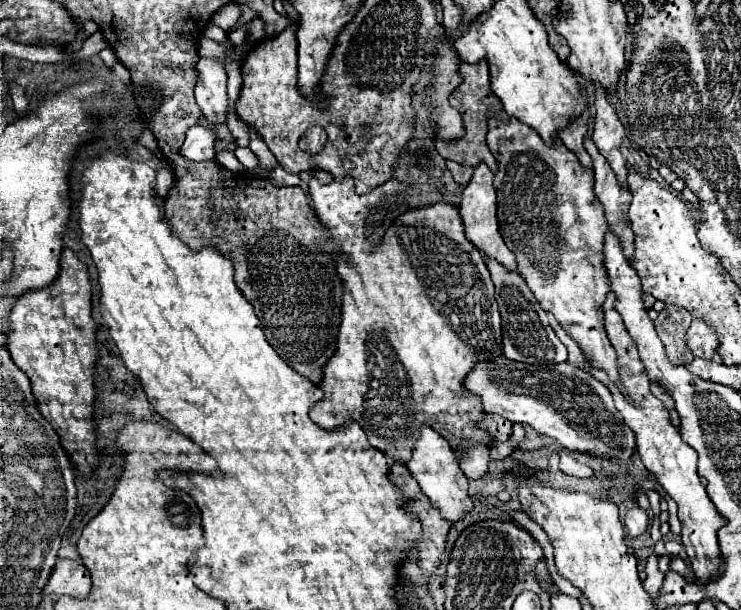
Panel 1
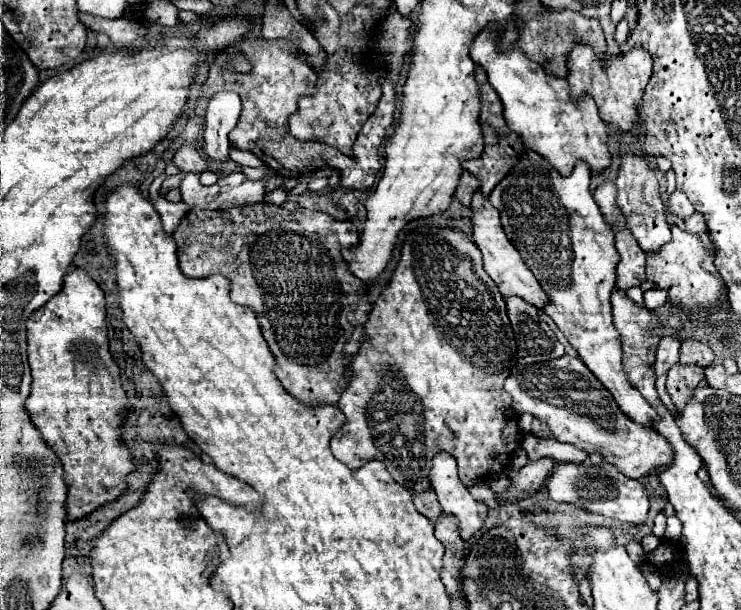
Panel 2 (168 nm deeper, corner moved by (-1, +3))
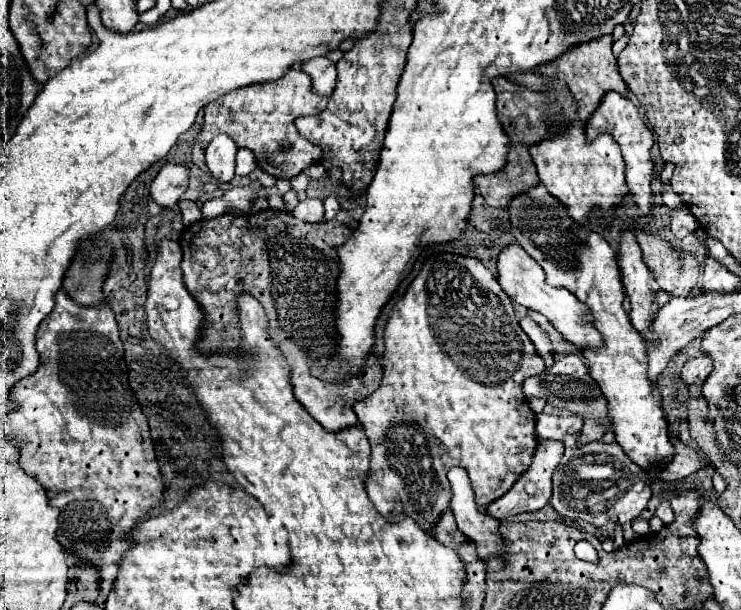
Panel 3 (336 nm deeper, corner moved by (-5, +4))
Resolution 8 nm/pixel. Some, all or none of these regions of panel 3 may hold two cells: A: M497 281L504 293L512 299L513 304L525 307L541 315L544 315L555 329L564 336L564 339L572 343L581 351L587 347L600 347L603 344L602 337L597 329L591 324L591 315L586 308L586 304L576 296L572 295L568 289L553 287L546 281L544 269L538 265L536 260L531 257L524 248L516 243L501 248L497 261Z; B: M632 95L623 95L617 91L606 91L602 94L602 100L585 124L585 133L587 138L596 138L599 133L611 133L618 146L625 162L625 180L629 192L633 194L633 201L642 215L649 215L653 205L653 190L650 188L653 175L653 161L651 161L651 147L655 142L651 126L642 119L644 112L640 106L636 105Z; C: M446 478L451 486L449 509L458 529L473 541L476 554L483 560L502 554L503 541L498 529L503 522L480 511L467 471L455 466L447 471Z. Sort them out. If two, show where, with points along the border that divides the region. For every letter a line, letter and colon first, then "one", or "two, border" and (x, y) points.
A: one
B: one
C: one

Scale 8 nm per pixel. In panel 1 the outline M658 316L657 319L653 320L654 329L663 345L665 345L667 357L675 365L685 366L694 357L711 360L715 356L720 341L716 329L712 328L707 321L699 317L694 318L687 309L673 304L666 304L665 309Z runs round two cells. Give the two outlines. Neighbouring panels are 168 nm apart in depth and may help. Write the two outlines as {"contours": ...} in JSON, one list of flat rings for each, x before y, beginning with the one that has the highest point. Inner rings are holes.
{"contours":[[[666,304,658,316,653,320,654,329,665,345,667,357,675,365,685,366,694,359,686,340,687,330,694,317,687,309,673,304]],[[699,317,692,319,687,330,686,340,693,356,705,360,711,360,715,356,720,343,716,329]]]}

